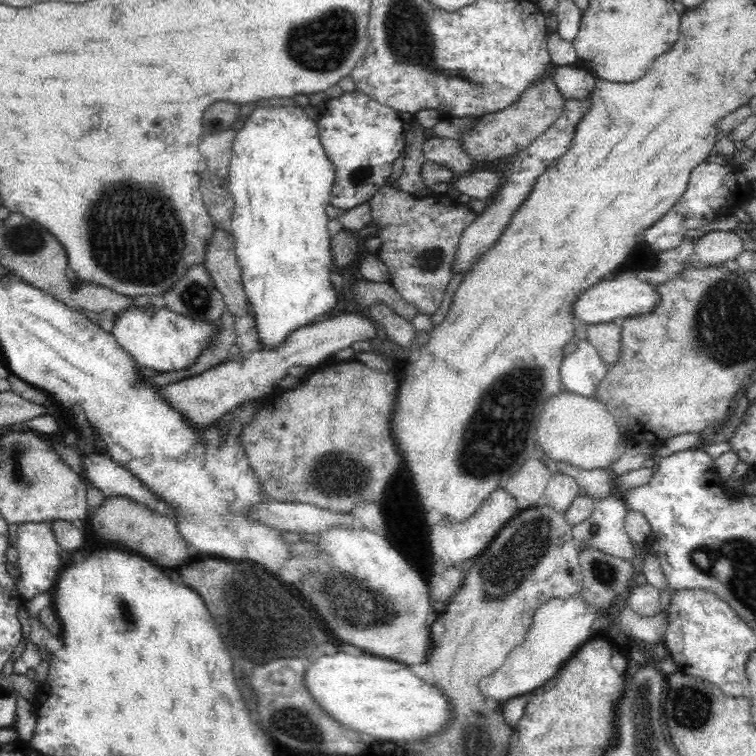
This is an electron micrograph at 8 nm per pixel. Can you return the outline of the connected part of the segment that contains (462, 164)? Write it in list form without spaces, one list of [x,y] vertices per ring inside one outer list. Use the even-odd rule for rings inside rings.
[[[432,137],[422,144],[422,154],[430,160],[457,174],[459,177],[473,174],[475,162],[461,149],[456,139]]]

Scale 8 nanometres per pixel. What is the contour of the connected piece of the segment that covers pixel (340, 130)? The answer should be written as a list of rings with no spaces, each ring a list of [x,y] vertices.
[[[358,88],[327,101],[326,114],[320,118],[320,122],[317,122],[319,139],[327,158],[335,168],[331,205],[346,210],[369,201],[372,195],[382,188],[385,180],[390,177],[392,162],[404,152],[404,130],[409,126],[409,118],[389,106],[376,102]]]

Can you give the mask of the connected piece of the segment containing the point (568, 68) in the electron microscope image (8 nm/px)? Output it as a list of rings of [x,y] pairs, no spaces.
[[[573,64],[554,65],[551,72],[551,81],[565,103],[571,99],[582,102],[583,99],[589,98],[594,88],[594,79],[591,73],[576,68]]]

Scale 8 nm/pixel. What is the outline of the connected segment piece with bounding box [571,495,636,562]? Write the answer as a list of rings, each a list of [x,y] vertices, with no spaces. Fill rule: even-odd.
[[[608,495],[593,501],[590,516],[571,530],[578,545],[590,545],[626,562],[634,560],[635,543],[625,529],[629,509],[623,498]]]

